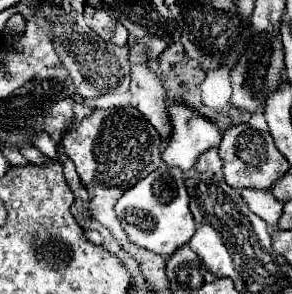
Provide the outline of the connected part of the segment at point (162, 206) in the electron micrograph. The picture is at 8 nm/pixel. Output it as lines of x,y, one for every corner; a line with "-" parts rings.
166,164
148,174
136,186
128,188
116,202
114,210
132,244
152,250
164,258
170,258
180,246
188,244
188,240
196,232
196,222
188,208
184,174
180,168
170,168

